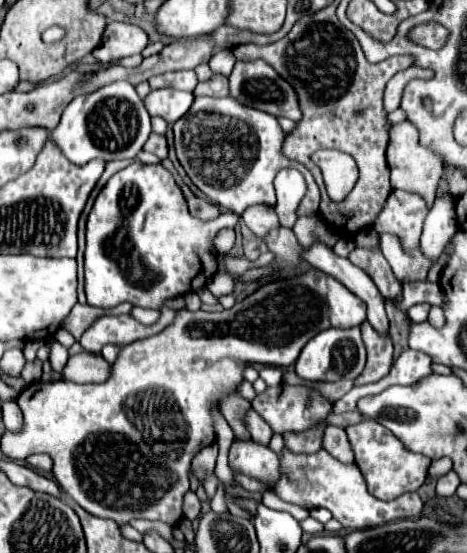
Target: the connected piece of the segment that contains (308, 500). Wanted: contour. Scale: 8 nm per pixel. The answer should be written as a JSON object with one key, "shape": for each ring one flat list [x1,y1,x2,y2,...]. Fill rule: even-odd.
{"shape":[[283,447,279,455,279,479,273,483,263,483,255,477,243,475,241,471,233,471,233,479,239,487,251,493,265,493,275,491,283,501,305,507,307,511,325,507,333,513,333,517,345,527,345,529,367,529,385,525,395,519,409,519,415,511,421,511,423,501,419,493,403,493,393,501,381,501,373,495,369,495,365,487,365,479,355,463,341,463,333,455,329,455,325,449,317,453,293,453,291,449]]}

